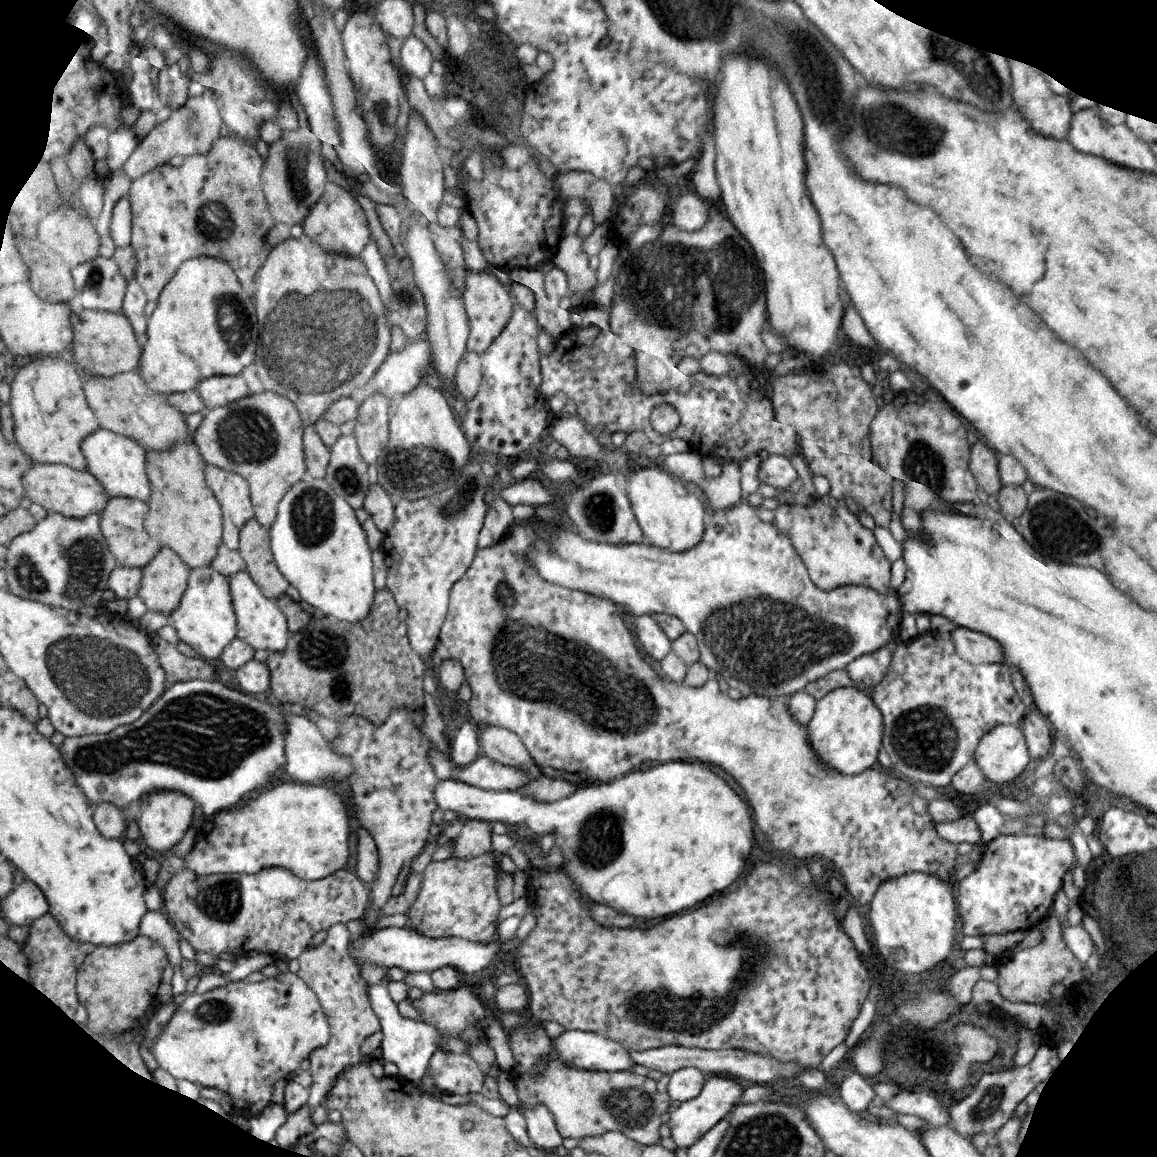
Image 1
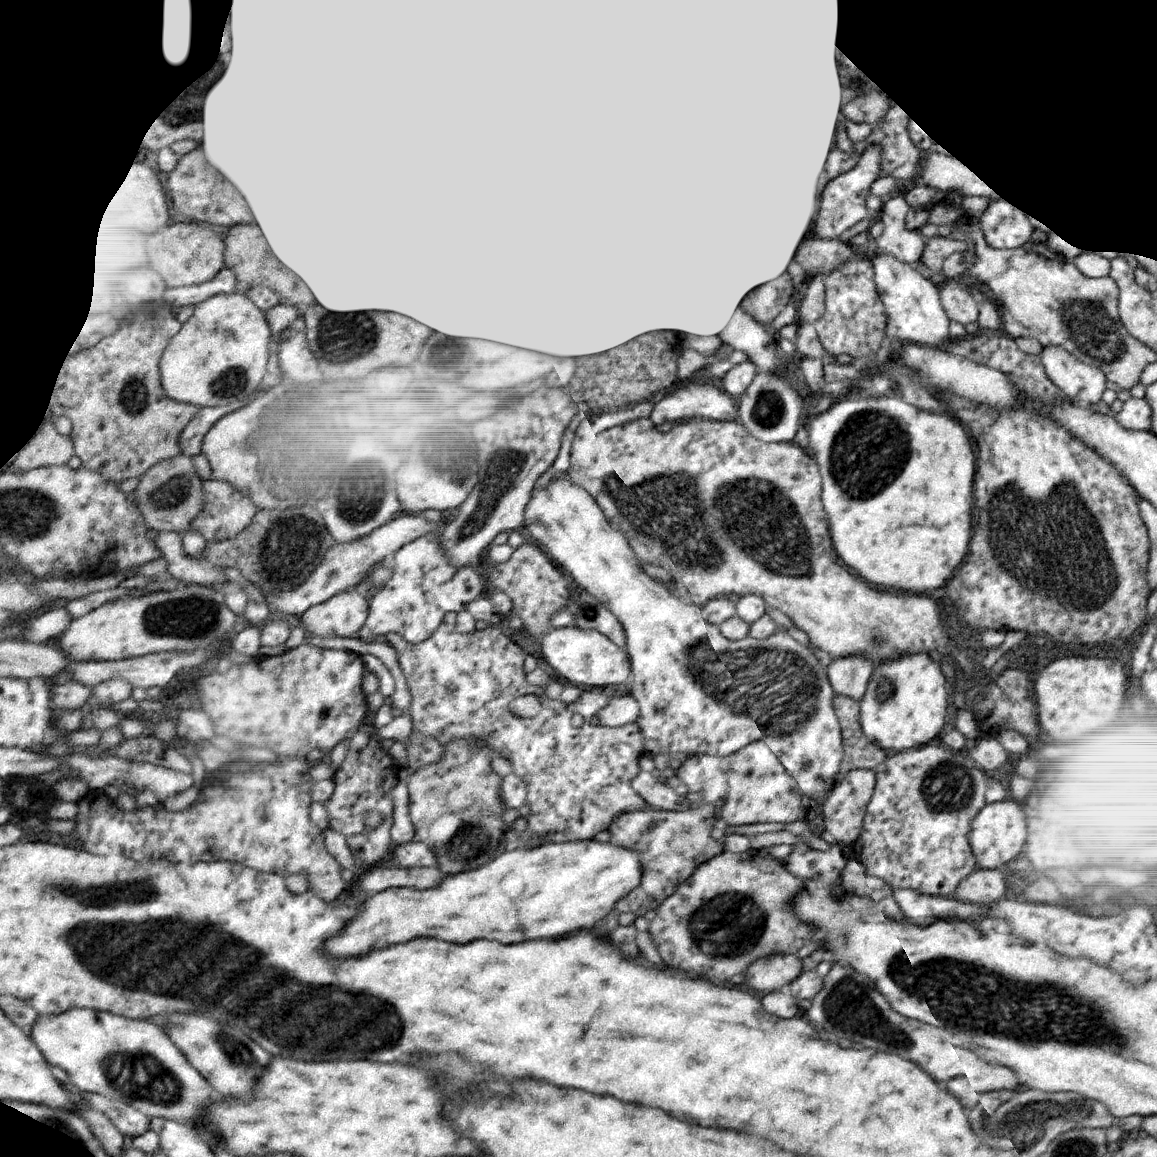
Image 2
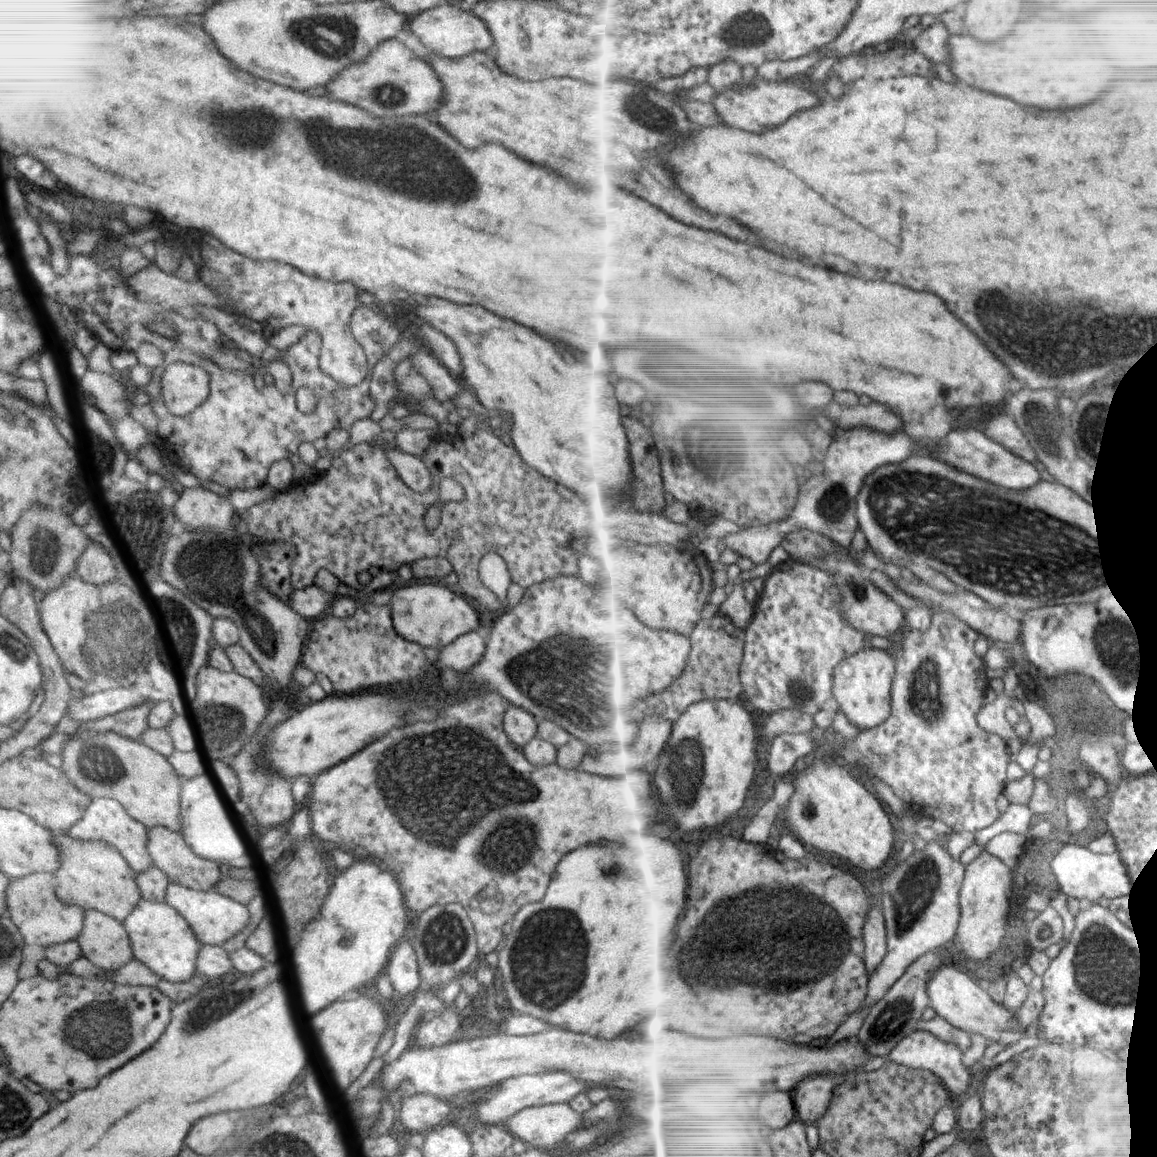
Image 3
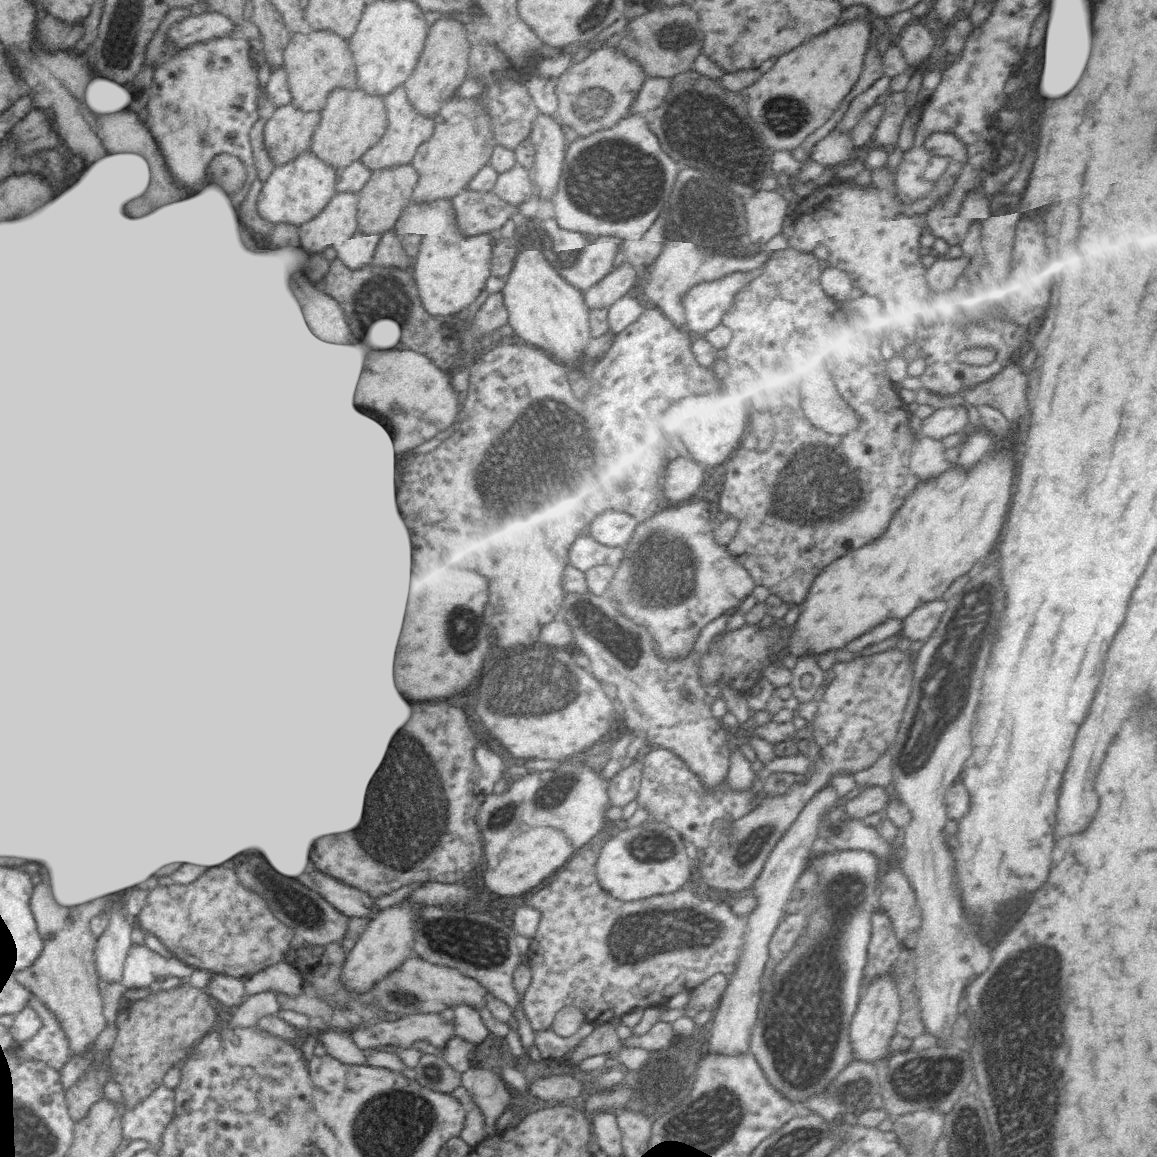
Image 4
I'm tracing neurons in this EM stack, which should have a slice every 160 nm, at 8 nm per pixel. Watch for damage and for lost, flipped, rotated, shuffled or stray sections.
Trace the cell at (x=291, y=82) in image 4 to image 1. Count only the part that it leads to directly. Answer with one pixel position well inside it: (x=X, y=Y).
(x=122, y=521)

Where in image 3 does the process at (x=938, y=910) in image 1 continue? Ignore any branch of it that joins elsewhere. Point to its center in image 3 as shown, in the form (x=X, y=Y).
(x=829, y=811)

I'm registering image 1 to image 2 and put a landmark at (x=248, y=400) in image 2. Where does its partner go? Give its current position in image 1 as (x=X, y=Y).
(x=258, y=326)

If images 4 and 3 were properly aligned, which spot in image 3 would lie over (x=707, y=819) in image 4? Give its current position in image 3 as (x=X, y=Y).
(x=820, y=633)

